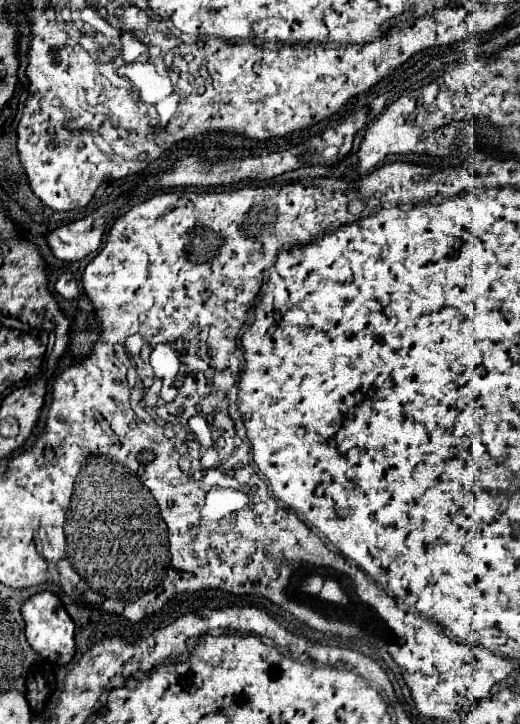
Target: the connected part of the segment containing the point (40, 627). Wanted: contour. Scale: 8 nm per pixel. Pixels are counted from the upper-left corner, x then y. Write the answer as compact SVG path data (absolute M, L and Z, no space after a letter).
M41 591L41 593L31 595L23 603L21 615L23 615L23 621L25 621L27 641L29 641L29 645L41 657L57 661L59 665L67 665L73 659L73 655L75 655L75 641L73 641L75 623L67 615L67 611L65 611L65 607L63 607L63 603L61 603L61 599L59 599L57 593L53 593L53 591Z

